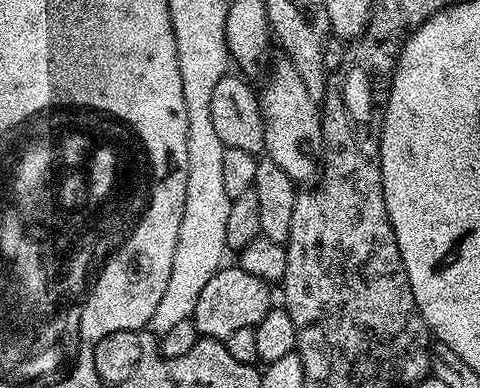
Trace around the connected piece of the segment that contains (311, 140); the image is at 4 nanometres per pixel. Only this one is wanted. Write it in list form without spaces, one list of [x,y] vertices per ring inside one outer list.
[[[278,55],[272,65],[273,61],[269,66],[270,78],[263,83],[262,89],[260,85],[258,93],[258,106],[264,123],[265,156],[274,161],[276,167],[280,167],[280,171],[284,171],[294,182],[313,182],[320,173],[320,154],[324,148],[322,110],[319,102],[308,95],[296,67],[292,67],[285,55]]]

